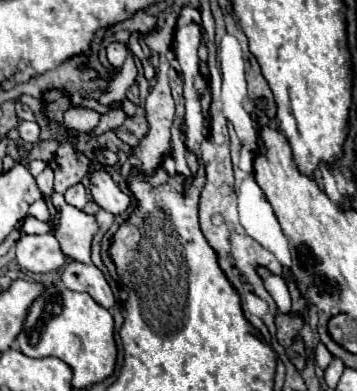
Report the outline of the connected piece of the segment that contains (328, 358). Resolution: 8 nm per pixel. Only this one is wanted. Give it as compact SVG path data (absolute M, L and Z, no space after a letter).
M321 342L318 343L315 349L316 365L322 369L326 369L331 363L333 356Z

